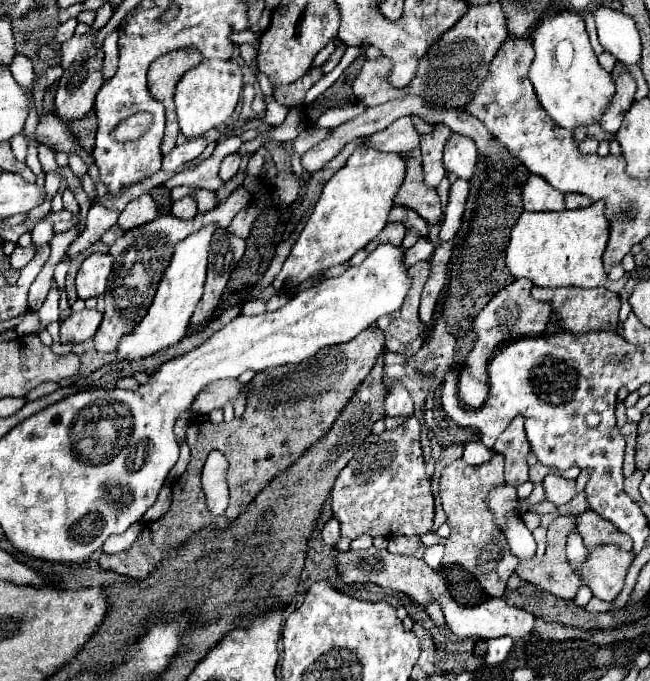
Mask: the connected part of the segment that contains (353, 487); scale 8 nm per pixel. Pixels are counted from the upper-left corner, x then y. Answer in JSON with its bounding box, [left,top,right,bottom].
[331,416,433,538]

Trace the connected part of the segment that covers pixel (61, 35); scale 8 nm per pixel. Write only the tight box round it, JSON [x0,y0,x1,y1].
[57,18,77,42]

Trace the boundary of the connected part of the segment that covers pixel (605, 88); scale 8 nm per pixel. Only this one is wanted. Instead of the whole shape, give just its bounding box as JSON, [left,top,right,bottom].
[529,12,615,130]

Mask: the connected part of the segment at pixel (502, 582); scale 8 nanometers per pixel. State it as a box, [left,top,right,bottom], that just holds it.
[439,454,519,598]

